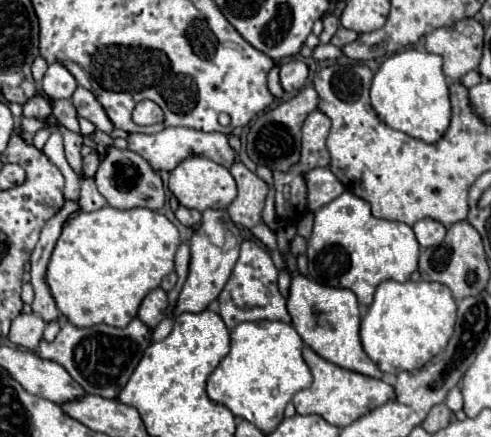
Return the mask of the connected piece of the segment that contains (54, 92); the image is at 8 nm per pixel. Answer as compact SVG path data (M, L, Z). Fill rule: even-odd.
M52 63L42 79L42 93L52 99L70 99L76 87L78 87L76 79L60 63Z

